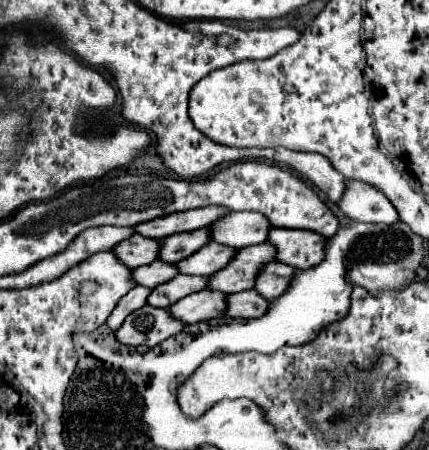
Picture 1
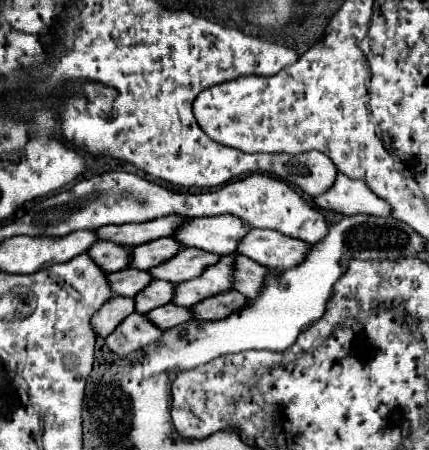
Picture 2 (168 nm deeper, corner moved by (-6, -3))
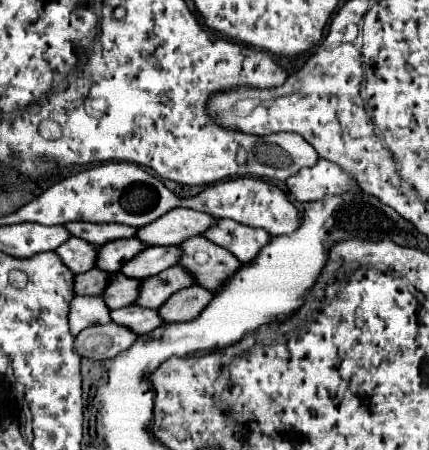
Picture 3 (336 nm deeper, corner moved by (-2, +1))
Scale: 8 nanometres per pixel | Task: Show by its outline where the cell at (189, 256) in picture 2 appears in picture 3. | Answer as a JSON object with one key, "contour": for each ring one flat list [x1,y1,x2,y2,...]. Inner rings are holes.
{"contour":[[147,246,137,256,127,260,127,264,123,264,121,272,129,278,143,280,147,276,155,276,155,274,163,272,165,268,175,266,179,262,179,254,181,252,177,246,171,246,171,248]]}

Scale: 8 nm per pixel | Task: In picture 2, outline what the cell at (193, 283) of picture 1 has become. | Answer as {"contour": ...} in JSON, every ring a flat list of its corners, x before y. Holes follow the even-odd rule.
{"contour":[[153,280,139,296,135,296,135,308,141,314,147,314,163,304,171,302,171,292,175,292,173,284,167,284,165,280]]}

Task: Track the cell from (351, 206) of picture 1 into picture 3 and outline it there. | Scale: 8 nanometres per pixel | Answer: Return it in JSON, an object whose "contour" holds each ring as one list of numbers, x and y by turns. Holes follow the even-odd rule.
{"contour":[[319,160,311,168,301,168,295,176,289,176,285,184,297,202,315,202,327,192,343,194,357,188,355,180,347,172,341,172,339,166,327,160]]}

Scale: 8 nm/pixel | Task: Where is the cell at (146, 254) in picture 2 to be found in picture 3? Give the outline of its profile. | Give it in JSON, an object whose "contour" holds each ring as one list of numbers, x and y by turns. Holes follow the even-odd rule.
{"contour":[[123,238,123,240,111,240,97,248,99,260,95,260,95,268,103,272,119,272,123,262,131,260,139,250,143,250,145,244,141,244,137,238]]}

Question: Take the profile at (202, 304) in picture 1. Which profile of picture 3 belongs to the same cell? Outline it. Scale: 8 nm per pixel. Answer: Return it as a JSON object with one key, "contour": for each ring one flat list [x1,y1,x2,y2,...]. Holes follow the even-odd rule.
{"contour":[[127,306,127,308,119,308,119,310,111,310,111,320,115,324,123,324,125,328,131,328,137,336,149,334,151,330,155,330,157,326,163,324,163,320,159,318,157,310,149,310,149,308,141,308,141,306]]}

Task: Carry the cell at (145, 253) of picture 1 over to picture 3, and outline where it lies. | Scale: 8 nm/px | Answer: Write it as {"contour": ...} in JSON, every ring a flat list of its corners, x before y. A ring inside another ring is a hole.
{"contour":[[69,238,59,248,55,248,55,254,71,268,71,272,87,272,95,266,97,248,93,244,87,244,85,240]]}

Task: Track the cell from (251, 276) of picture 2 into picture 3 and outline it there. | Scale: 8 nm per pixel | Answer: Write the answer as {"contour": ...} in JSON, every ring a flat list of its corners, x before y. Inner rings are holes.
{"contour":[[195,236,195,240,183,240,183,244,177,244,177,248,183,252,179,266,193,274,197,286,203,286,211,292,219,290,223,282,239,268,239,260,231,256,231,252,215,246,203,236]]}

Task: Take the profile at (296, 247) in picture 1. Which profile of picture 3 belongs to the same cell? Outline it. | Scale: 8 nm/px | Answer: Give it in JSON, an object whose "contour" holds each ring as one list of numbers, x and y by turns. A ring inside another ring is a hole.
{"contour":[[217,220,215,228,211,228,211,232,207,232,203,238,229,250,241,264,253,260,261,246,271,240,271,236,261,228,247,228,243,224,235,224,233,220]]}

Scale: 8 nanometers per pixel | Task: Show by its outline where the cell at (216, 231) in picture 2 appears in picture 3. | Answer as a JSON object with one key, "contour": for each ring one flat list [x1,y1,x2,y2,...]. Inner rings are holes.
{"contour":[[175,208,175,212,167,212,167,216,161,216,155,224,137,228,135,238,147,246,175,246,191,236,203,234,213,224,213,216,189,208]]}

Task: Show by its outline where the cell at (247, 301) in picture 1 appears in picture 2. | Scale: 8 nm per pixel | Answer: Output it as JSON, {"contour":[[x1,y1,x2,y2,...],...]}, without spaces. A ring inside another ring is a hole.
{"contour":[[223,292,217,296,211,296,203,300,201,304,195,304,195,318,199,320,223,320,231,316,231,312,239,312,239,308,247,306,247,298,239,292]]}

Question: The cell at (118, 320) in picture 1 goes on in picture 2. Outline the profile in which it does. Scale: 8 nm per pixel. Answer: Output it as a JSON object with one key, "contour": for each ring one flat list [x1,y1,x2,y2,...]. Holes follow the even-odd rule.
{"contour":[[125,296,111,298,91,320,97,336,103,336,103,338,109,336,133,312,135,312,135,300,133,298,125,298]]}

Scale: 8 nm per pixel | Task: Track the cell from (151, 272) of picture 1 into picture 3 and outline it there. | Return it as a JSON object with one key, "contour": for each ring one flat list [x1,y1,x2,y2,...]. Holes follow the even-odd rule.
{"contour":[[91,268,91,272,75,274,75,296,95,296,101,294,107,286,109,274,97,268]]}

